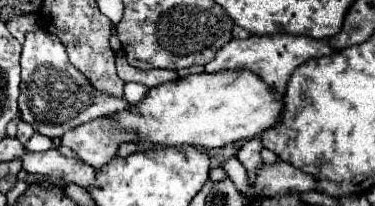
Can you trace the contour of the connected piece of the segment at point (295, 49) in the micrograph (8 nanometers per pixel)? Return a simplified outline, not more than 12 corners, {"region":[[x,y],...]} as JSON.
{"region":[[312,37],[232,39],[208,73],[256,73],[284,97],[290,75],[330,55]]}

